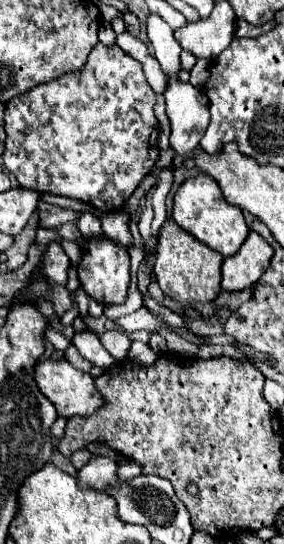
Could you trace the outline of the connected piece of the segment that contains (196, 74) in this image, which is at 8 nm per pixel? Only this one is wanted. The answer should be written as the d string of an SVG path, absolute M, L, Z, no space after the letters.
M199 59L199 61L195 63L195 67L191 69L189 83L191 83L193 87L203 87L203 85L205 85L205 79L207 79L207 75L209 75L209 61L203 61L203 59Z

